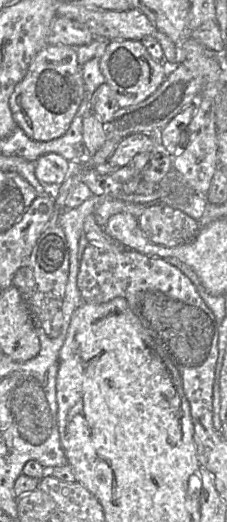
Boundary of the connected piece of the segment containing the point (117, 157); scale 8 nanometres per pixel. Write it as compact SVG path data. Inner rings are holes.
M132 134L123 138L107 163L111 167L122 168L130 165L134 156L143 152L153 152L160 147L157 137L145 134Z

